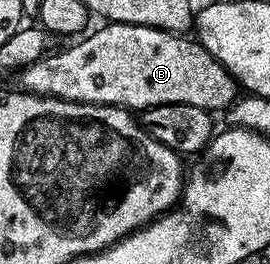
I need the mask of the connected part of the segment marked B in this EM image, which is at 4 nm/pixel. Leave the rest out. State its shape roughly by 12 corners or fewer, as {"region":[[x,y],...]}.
{"region":[[120,20],[20,70],[40,97],[223,111],[236,81],[167,29]]}

